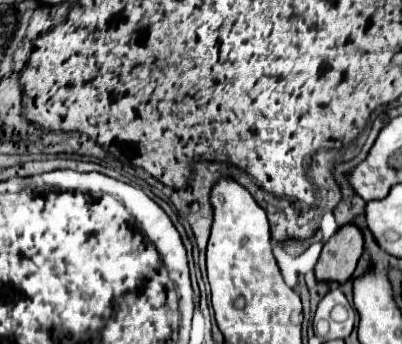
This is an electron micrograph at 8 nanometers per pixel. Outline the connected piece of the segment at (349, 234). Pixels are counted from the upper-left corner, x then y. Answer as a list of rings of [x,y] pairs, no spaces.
[[[355,224],[341,226],[325,244],[315,264],[317,280],[347,282],[363,254],[363,232]]]

